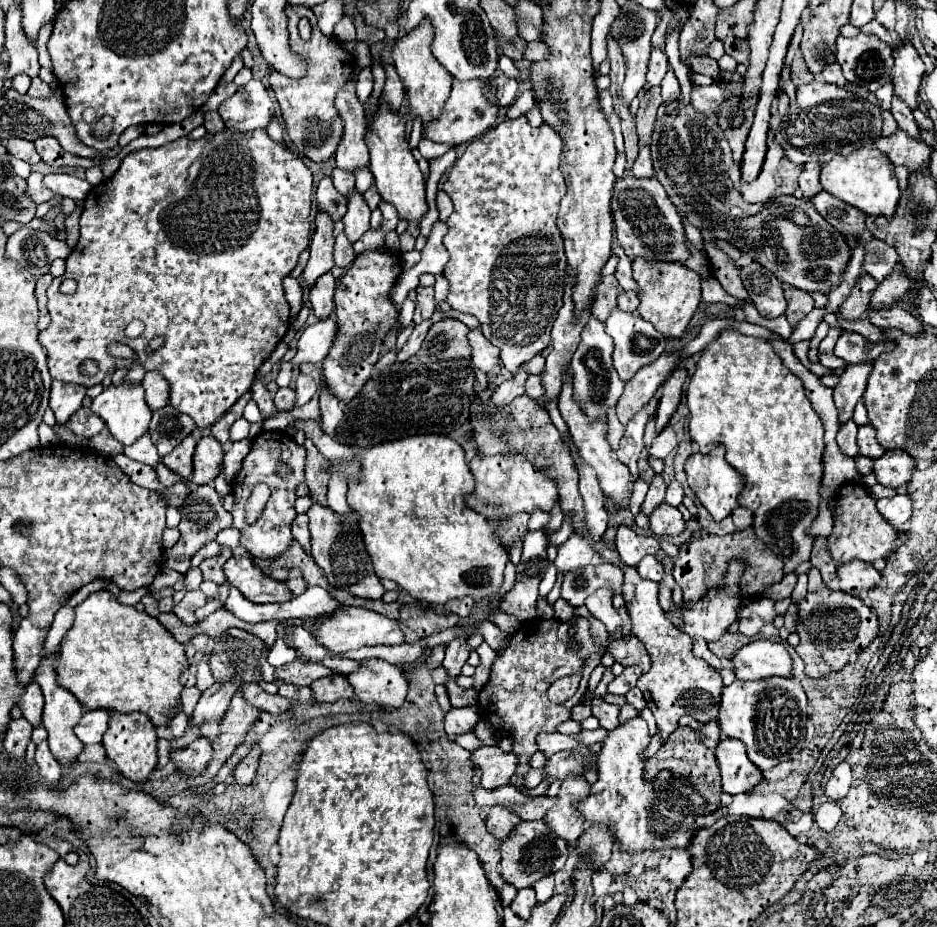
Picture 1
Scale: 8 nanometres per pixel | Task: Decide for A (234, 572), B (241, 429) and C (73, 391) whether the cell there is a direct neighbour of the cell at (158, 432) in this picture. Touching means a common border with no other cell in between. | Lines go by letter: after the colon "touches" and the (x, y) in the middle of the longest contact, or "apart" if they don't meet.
A: apart
B: apart
C: apart

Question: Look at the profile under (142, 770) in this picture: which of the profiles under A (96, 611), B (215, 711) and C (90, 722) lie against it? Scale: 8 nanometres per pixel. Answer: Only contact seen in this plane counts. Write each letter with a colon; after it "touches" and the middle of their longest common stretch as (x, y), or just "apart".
A: touches (138, 712)
B: apart
C: touches (107, 727)

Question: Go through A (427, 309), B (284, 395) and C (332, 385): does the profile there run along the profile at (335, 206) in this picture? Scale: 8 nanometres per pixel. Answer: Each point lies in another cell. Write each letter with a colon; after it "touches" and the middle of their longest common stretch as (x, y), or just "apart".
A: apart
B: apart
C: apart

